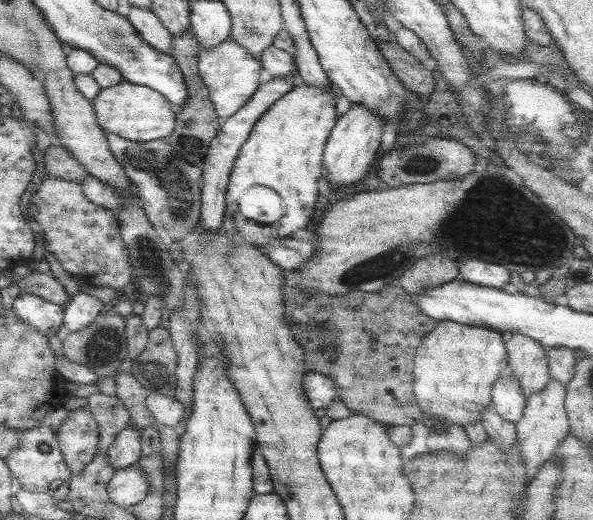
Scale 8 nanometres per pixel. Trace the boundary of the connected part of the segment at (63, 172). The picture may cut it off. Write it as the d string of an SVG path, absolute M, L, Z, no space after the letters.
M51 145L47 149L45 171L49 177L57 177L71 183L81 183L85 177L89 177L83 165L65 147L59 147L59 145Z

